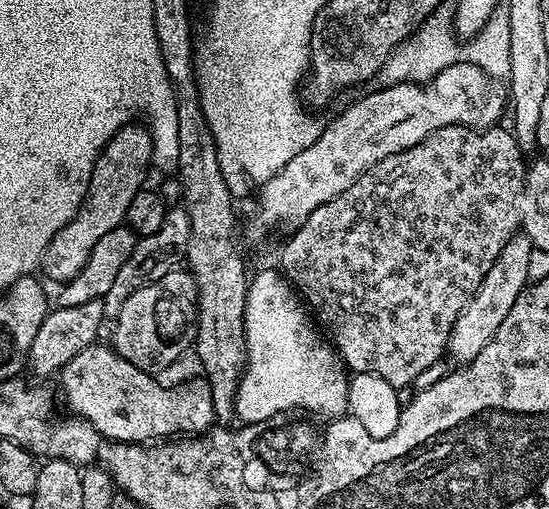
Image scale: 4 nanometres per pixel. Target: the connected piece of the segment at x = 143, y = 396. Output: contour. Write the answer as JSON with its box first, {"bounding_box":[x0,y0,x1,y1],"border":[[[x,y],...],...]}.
{"bounding_box":[58,343,213,444],"border":[[[97,343],[80,351],[58,374],[69,410],[91,423],[105,440],[143,444],[187,431],[199,435],[213,428],[213,393],[207,378],[164,387],[153,374],[122,359],[111,346],[105,345]]]}

